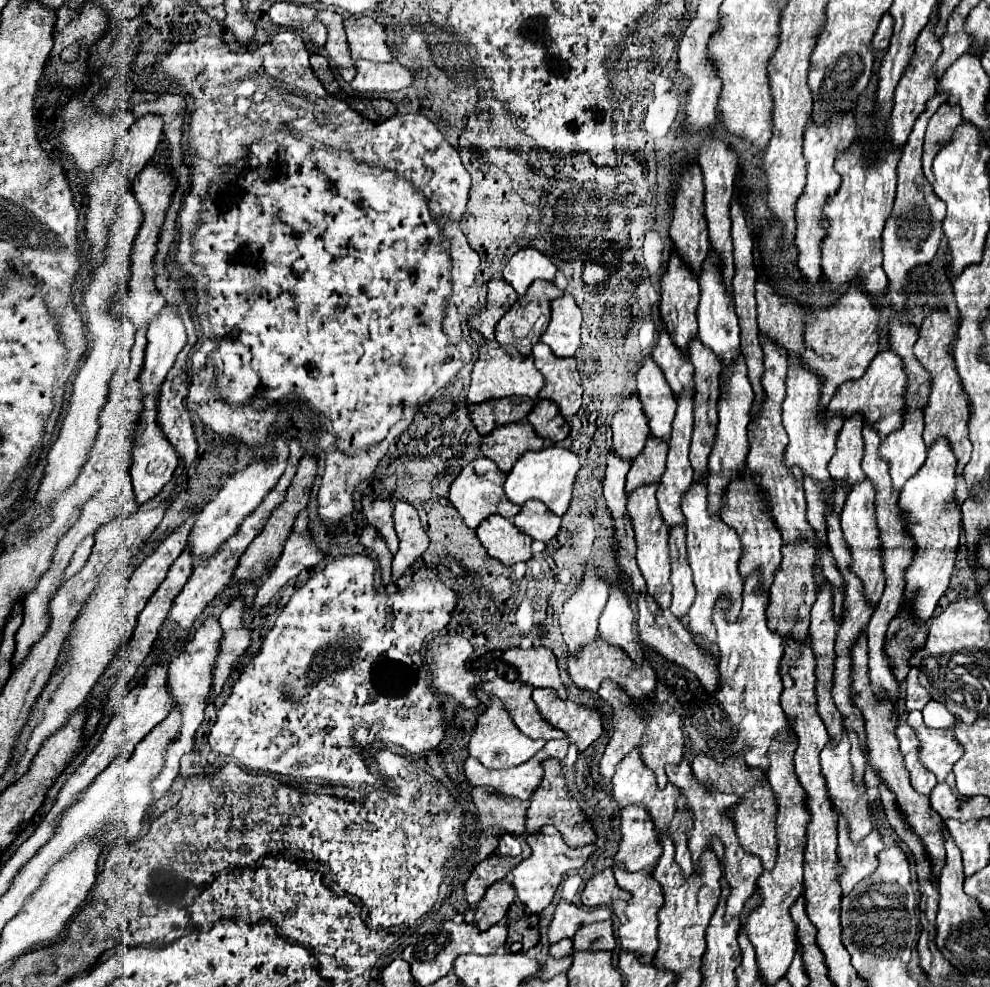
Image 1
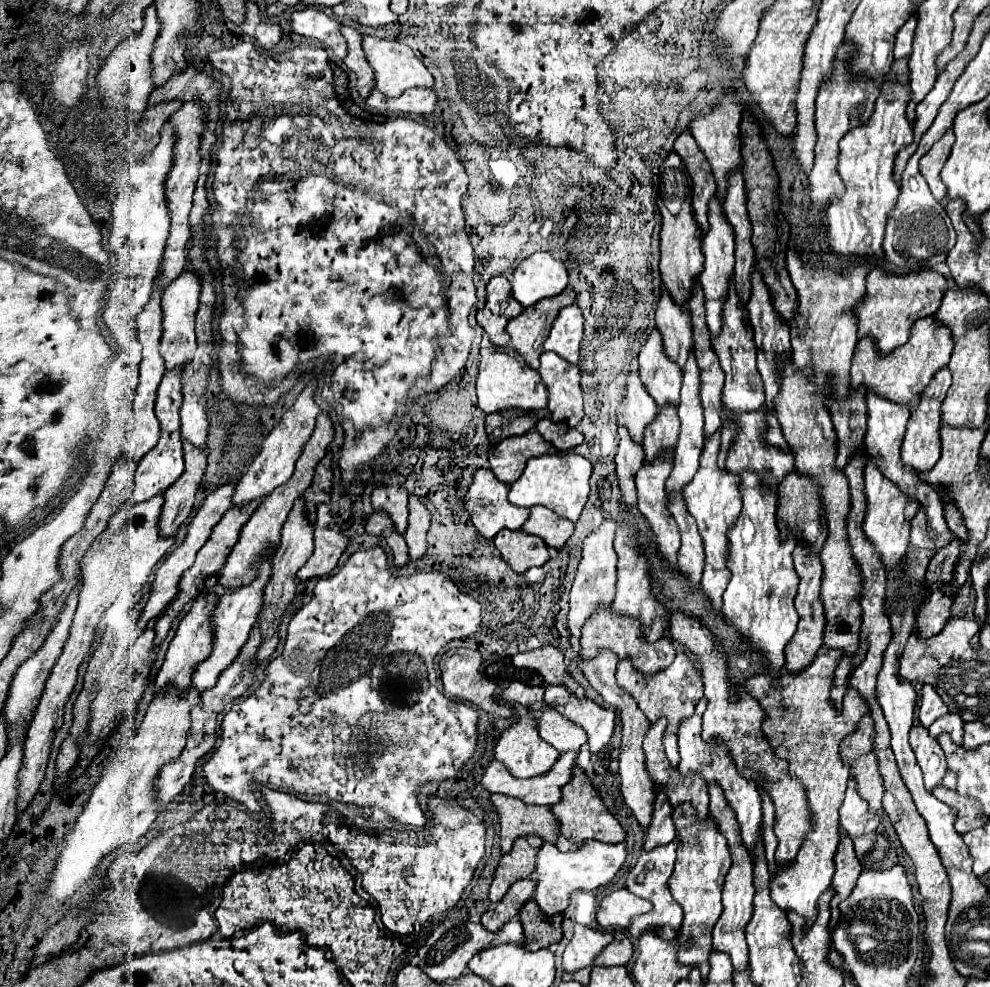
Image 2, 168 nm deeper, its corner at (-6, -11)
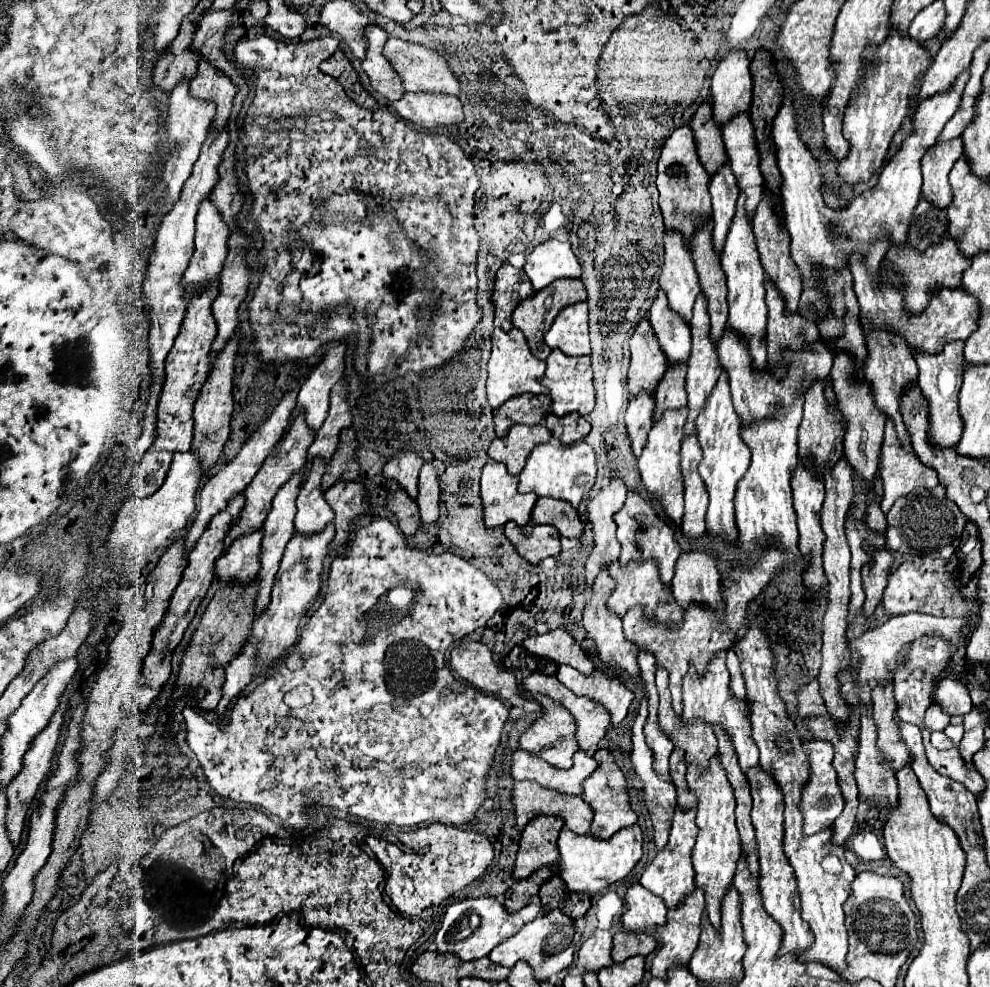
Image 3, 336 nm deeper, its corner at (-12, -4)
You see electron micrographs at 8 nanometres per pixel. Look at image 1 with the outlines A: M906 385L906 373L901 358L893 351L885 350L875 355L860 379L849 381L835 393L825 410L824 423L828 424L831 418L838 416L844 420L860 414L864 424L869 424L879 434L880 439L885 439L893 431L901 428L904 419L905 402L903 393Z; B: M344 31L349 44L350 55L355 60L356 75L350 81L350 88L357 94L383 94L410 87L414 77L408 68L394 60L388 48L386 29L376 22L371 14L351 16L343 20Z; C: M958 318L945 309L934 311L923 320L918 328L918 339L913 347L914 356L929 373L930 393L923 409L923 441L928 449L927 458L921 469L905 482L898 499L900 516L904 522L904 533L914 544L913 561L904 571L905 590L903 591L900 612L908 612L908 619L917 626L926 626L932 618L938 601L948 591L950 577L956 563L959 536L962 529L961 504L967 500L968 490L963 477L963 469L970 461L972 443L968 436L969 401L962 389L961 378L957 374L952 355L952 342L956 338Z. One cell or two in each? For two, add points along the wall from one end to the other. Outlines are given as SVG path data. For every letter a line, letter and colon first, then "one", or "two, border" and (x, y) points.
A: one
B: two, border (355, 60), (357, 58), (376, 61), (394, 60)
C: two, border (928, 450), (941, 437), (954, 454), (956, 465), (953, 498), (954, 502), (960, 507)

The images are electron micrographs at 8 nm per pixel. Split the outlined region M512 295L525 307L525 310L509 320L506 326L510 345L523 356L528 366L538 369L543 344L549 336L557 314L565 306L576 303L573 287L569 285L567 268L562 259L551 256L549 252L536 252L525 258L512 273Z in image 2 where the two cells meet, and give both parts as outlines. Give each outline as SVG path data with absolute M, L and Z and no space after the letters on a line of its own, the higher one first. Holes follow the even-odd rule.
M536 252L516 266L510 283L512 284L512 295L515 300L528 308L542 298L549 298L563 292L569 285L569 276L562 259L557 258L557 256L553 258L549 252Z
M567 285L560 294L542 298L533 306L525 308L519 316L509 320L506 330L510 337L510 345L523 356L530 368L539 368L540 356L544 352L543 344L559 311L574 303L575 291Z

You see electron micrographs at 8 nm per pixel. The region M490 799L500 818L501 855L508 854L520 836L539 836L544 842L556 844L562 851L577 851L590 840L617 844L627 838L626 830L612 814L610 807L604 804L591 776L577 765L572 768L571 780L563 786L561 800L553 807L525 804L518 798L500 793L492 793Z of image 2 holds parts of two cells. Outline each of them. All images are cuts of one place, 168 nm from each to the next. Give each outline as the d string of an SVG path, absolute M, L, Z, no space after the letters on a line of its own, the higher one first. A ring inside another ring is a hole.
M577 765L572 768L572 778L563 786L561 800L553 805L552 812L560 822L560 833L556 843L559 850L577 851L590 840L617 844L627 838L626 830L612 814L610 807L604 804L591 776Z
M492 793L490 799L500 818L501 855L508 854L520 836L534 835L544 842L557 843L560 822L551 806L525 804L518 798L500 793Z

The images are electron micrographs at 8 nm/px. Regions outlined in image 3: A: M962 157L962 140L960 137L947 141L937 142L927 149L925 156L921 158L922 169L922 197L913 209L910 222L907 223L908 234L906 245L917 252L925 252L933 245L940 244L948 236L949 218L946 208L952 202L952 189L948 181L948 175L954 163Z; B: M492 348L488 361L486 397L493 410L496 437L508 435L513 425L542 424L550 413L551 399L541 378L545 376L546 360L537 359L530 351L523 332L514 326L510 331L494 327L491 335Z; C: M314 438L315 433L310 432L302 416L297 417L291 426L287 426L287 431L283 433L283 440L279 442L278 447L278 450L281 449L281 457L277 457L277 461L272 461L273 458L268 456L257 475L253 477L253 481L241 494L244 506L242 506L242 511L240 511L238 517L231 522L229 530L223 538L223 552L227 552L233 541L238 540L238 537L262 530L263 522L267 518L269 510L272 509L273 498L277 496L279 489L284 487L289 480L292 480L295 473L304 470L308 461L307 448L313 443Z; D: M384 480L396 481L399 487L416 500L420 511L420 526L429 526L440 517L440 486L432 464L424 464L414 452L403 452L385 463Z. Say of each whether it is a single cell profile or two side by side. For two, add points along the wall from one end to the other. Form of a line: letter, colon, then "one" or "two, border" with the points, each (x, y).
A: two, border (922, 195), (924, 198), (945, 209)
B: two, border (548, 396), (546, 394), (528, 392), (516, 394), (502, 402), (494, 410)
C: one
D: two, border (423, 463), (419, 469), (417, 479), (416, 499)

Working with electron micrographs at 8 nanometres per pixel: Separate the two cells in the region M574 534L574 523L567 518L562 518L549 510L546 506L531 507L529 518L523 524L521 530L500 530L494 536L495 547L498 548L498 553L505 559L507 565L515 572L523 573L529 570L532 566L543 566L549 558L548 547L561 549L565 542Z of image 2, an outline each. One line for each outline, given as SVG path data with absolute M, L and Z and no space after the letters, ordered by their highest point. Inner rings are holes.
M538 505L531 507L529 518L523 524L522 530L542 538L547 547L561 549L574 534L574 523L546 506Z
M500 530L494 536L495 547L505 559L507 565L515 572L523 573L532 566L543 566L549 558L549 550L545 541L521 530Z

